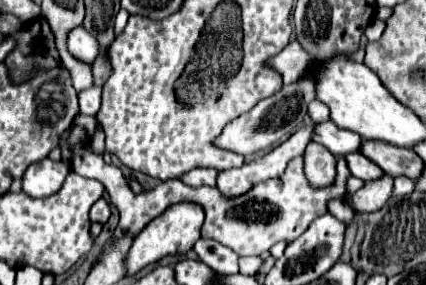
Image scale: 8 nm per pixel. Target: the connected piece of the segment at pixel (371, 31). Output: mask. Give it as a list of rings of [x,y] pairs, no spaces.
[[[374,19],[368,27],[366,27],[366,31],[364,31],[364,35],[368,37],[368,41],[376,41],[380,35],[382,35],[382,31],[384,31],[384,21],[378,21],[378,19]]]

